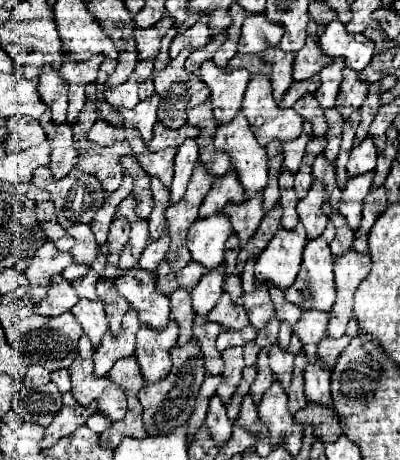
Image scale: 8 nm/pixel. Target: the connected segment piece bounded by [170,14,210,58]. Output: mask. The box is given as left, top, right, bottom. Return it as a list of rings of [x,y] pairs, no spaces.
[[[204,14],[204,18],[202,18],[200,22],[196,22],[194,26],[184,28],[184,30],[178,32],[178,36],[174,38],[172,48],[170,48],[170,56],[172,56],[172,58],[174,58],[180,50],[184,50],[186,46],[190,46],[192,50],[198,50],[198,48],[202,48],[202,46],[210,40],[210,26],[208,26],[206,18],[208,18],[208,16]]]

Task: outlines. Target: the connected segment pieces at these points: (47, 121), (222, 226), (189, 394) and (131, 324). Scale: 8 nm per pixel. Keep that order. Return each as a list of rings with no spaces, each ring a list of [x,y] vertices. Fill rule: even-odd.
[[[50,108],[40,116],[40,124],[52,140],[52,174],[56,178],[64,178],[78,162],[78,150],[74,148],[72,130],[68,124],[54,124]]]
[[[216,212],[208,218],[198,218],[188,230],[188,248],[192,260],[200,262],[208,270],[216,268],[224,260],[224,244],[232,234],[230,218],[224,212]]]
[[[192,338],[184,346],[174,346],[170,374],[160,382],[146,384],[144,390],[140,392],[140,402],[144,406],[146,434],[170,434],[176,426],[182,426],[194,410],[194,400],[198,396],[198,390],[200,390],[204,376],[206,376],[206,366],[204,366],[200,342],[196,342]]]
[[[128,310],[122,320],[122,330],[118,336],[112,336],[112,332],[106,332],[100,346],[94,352],[94,370],[96,376],[106,376],[116,360],[134,354],[136,346],[136,332],[140,328],[140,318],[136,310]]]

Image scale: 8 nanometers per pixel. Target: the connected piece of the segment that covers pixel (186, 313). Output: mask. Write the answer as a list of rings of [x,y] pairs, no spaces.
[[[178,286],[172,292],[172,314],[170,318],[174,318],[180,326],[180,336],[178,336],[178,344],[184,344],[192,338],[192,322],[194,322],[194,310],[192,310],[192,300],[190,300],[190,292],[184,286]]]

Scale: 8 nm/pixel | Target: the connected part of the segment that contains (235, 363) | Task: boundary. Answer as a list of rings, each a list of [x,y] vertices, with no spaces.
[[[238,346],[238,348],[224,350],[222,360],[224,360],[224,376],[222,376],[222,382],[220,382],[216,394],[222,398],[222,402],[230,402],[232,394],[236,392],[236,388],[240,384],[242,368],[246,366],[244,358],[242,358],[242,348]]]

